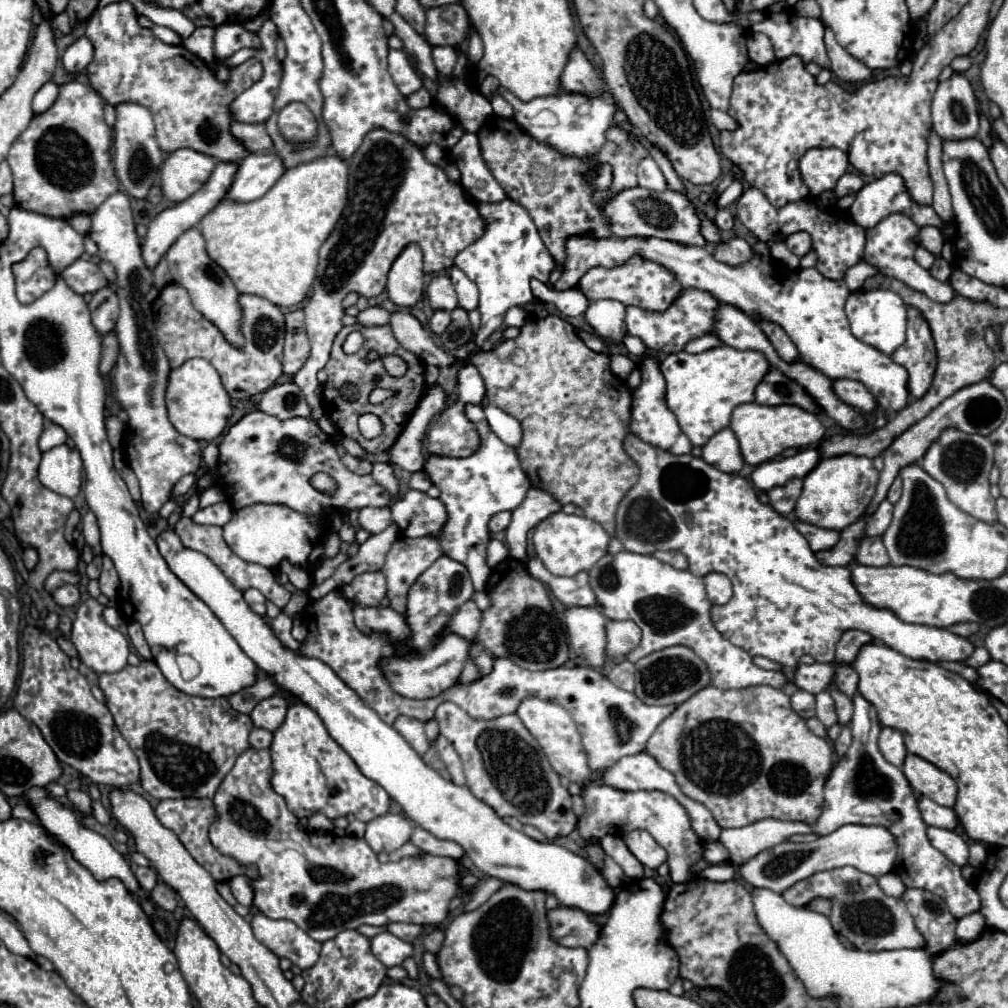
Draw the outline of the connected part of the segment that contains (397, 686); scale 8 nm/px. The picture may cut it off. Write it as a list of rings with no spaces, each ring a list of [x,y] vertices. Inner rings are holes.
[[[445,635],[437,645],[433,645],[425,655],[409,655],[409,657],[383,657],[381,671],[389,681],[391,689],[409,699],[429,699],[437,697],[459,681],[463,665],[467,661],[469,643],[457,635]]]

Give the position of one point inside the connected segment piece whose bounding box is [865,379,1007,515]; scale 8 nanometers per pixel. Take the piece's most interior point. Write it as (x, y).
(979, 408)

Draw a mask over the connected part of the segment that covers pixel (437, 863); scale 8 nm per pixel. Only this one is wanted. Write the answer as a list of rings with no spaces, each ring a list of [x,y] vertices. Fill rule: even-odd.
[[[247,749],[245,753],[241,753],[235,761],[235,767],[227,773],[227,777],[223,779],[223,783],[219,785],[215,797],[213,797],[213,803],[215,803],[215,811],[217,811],[217,819],[215,823],[211,823],[211,831],[209,831],[209,839],[211,843],[215,845],[215,849],[227,857],[233,857],[235,861],[243,863],[243,865],[255,865],[257,871],[259,871],[259,879],[251,879],[251,887],[253,887],[253,907],[259,909],[265,917],[269,919],[287,919],[287,921],[293,921],[299,929],[303,929],[311,939],[319,941],[319,943],[325,943],[327,939],[333,939],[335,935],[339,935],[343,929],[357,929],[359,925],[377,925],[377,927],[385,927],[393,921],[405,921],[405,923],[417,923],[417,925],[439,925],[445,917],[447,917],[447,907],[449,907],[449,901],[459,893],[459,885],[457,885],[457,861],[455,859],[447,859],[447,857],[433,857],[433,855],[425,855],[425,853],[419,853],[419,855],[413,855],[413,857],[405,857],[397,863],[379,863],[377,861],[377,854],[373,852],[373,849],[365,843],[365,839],[359,839],[359,837],[351,837],[351,835],[345,835],[345,837],[339,837],[339,835],[317,835],[317,847],[311,843],[309,835],[305,831],[301,831],[297,827],[297,817],[287,809],[285,805],[285,799],[281,795],[277,795],[269,783],[269,777],[271,777],[271,757],[269,757],[269,751],[267,749]],[[279,841],[295,841],[297,845],[295,847],[281,847]]]

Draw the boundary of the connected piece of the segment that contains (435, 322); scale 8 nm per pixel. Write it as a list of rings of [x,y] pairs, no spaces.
[[[435,311],[435,315],[431,317],[431,321],[429,321],[429,329],[433,331],[433,333],[437,333],[437,335],[441,335],[445,329],[447,329],[447,325],[451,323],[451,317],[449,317],[449,311]]]

